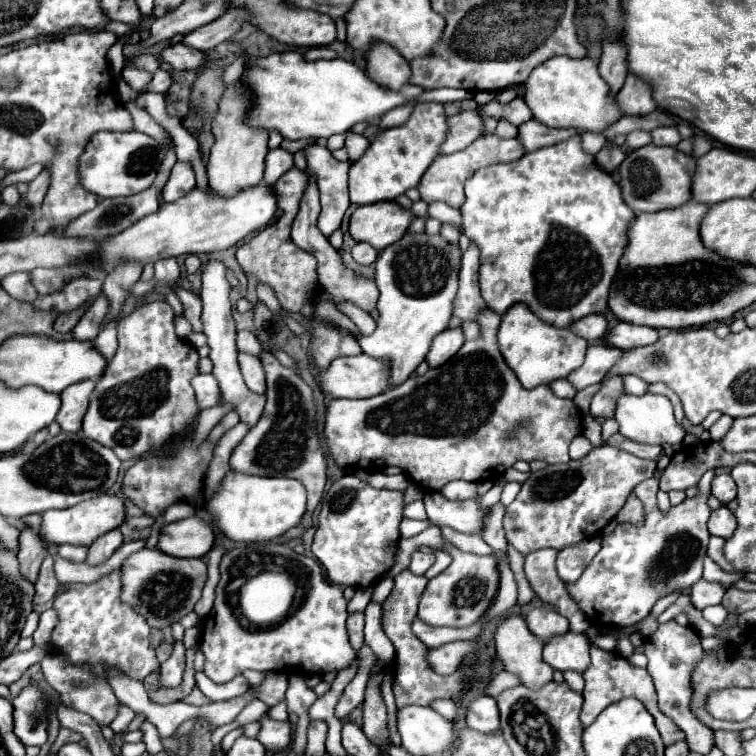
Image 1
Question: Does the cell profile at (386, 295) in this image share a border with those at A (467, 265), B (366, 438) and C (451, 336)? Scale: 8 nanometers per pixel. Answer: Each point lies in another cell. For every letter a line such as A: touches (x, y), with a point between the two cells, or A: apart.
A: touches (458, 283)
B: touches (401, 383)
C: touches (431, 342)

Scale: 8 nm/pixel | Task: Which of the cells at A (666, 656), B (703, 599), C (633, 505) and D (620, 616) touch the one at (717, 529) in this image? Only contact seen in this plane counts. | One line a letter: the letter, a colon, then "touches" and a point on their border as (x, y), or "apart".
A: apart
B: apart
C: apart
D: touches (707, 522)

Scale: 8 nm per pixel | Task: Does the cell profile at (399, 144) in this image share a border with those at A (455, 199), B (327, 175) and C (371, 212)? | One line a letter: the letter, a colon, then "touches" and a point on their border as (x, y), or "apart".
A: touches (427, 169)
B: touches (348, 183)
C: touches (377, 201)

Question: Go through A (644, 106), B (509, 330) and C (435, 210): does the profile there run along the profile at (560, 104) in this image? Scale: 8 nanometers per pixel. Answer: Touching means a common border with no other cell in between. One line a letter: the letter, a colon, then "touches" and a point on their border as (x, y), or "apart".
A: touches (619, 105)
B: apart
C: apart

